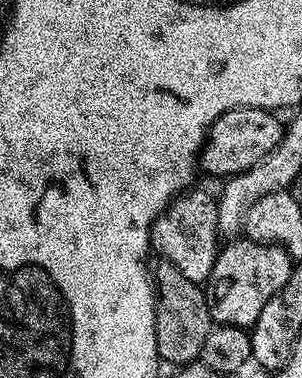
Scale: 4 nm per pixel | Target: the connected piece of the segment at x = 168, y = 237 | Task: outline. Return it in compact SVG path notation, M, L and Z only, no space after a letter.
M189 190L176 197L168 209L152 224L151 251L159 259L168 260L190 282L203 285L214 270L214 262L222 247L222 237L218 226L220 205L215 195L208 192Z

